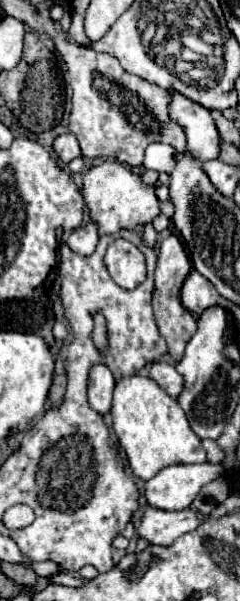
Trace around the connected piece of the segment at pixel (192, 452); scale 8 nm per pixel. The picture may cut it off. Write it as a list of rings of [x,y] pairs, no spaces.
[[[123,377],[113,391],[113,431],[127,453],[131,471],[141,479],[151,479],[167,465],[203,463],[205,449],[189,427],[189,421],[175,399],[171,399],[151,377]]]

